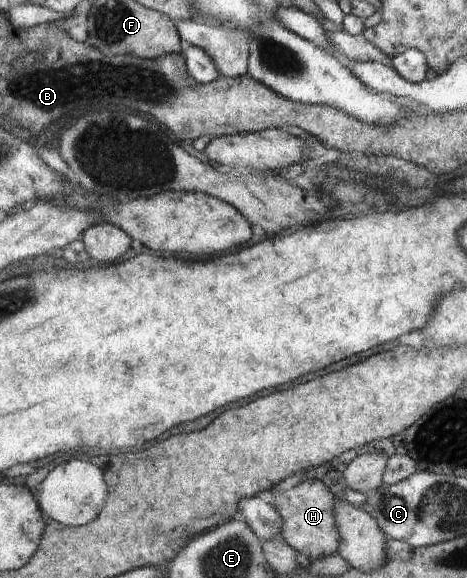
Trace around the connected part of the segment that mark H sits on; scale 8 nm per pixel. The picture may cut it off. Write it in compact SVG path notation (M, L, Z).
M304 480L297 486L286 491L273 492L275 508L285 519L282 539L289 543L297 552L309 557L311 562L323 560L325 557L339 554L341 549L341 533L335 519L336 497L332 491L319 480Z

